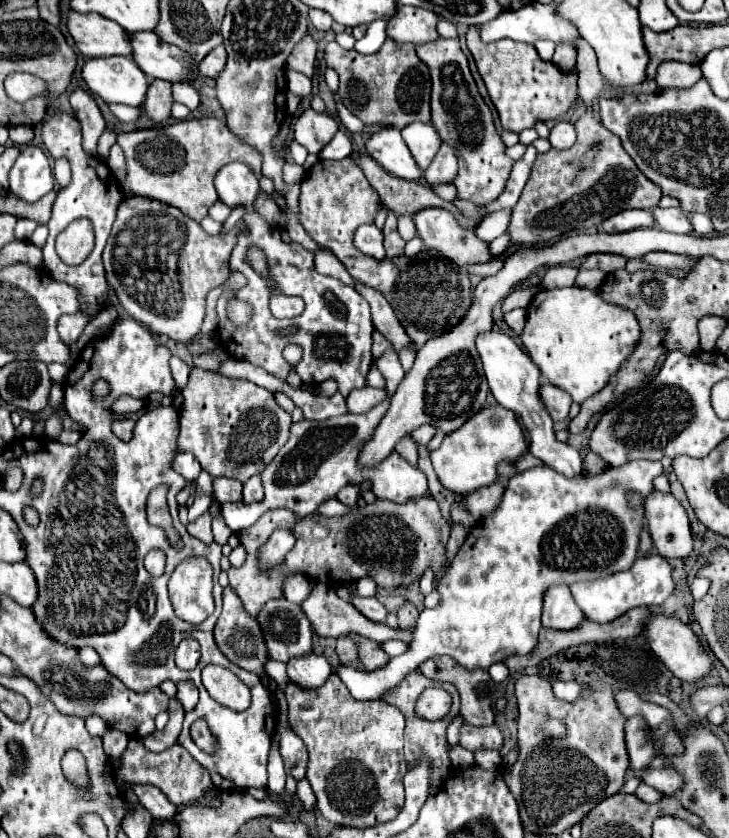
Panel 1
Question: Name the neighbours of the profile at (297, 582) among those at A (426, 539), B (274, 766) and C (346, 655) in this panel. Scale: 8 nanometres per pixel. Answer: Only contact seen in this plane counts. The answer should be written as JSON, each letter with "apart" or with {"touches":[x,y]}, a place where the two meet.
{"A":{"touches":[297,573]},"B":"apart","C":"apart"}

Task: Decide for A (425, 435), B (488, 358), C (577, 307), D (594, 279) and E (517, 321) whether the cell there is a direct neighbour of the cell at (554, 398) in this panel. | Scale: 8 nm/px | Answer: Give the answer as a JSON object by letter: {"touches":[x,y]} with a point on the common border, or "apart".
{"A":"apart","B":{"touches":[544,403]},"C":{"touches":[560,388]},"D":"apart","E":"apart"}

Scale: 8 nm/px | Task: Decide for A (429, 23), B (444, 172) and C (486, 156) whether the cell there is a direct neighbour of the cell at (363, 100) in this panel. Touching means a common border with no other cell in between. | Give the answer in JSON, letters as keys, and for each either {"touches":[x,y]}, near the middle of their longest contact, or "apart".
{"A":{"touches":[400,45]},"B":"apart","C":{"touches":[430,81]}}

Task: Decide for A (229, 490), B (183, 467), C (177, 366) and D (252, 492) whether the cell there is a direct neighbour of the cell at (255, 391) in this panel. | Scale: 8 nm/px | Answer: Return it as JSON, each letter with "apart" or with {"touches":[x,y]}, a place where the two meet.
{"A":{"touches":[230,478]},"B":{"touches":[195,457]},"C":{"touches":[187,380]},"D":{"touches":[251,476]}}

